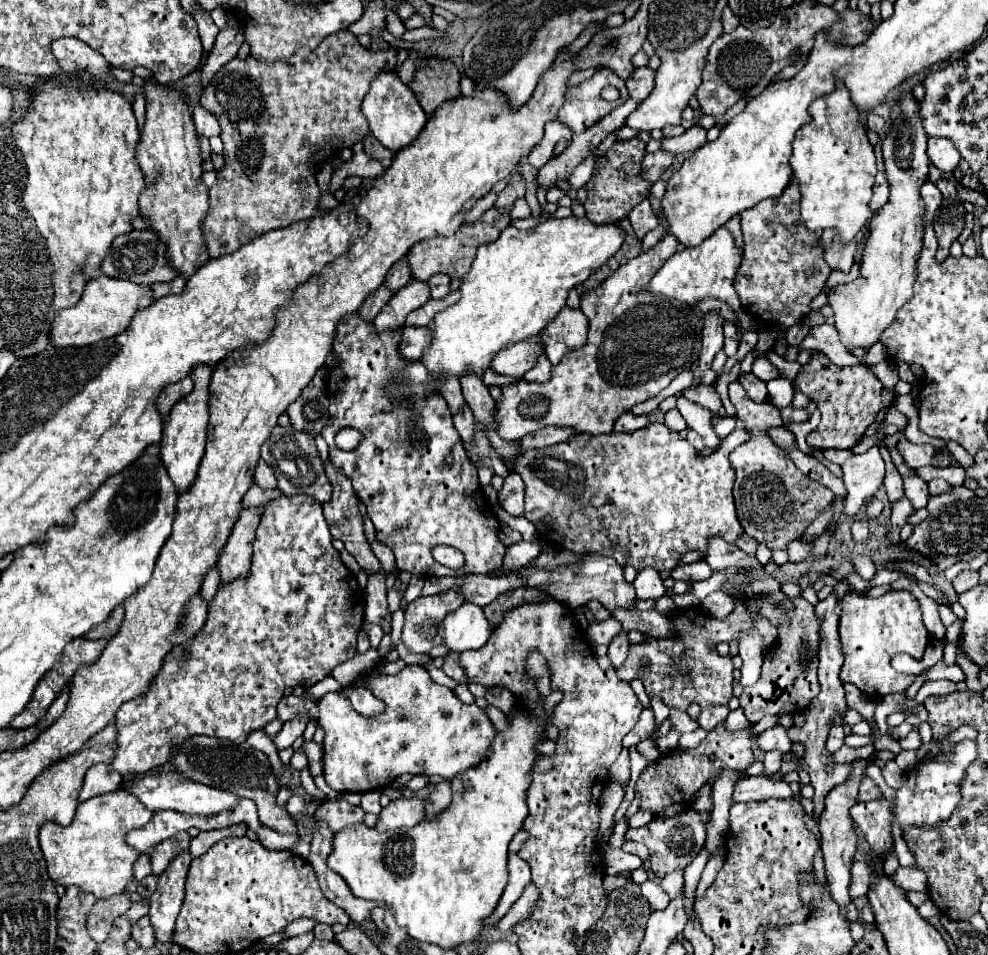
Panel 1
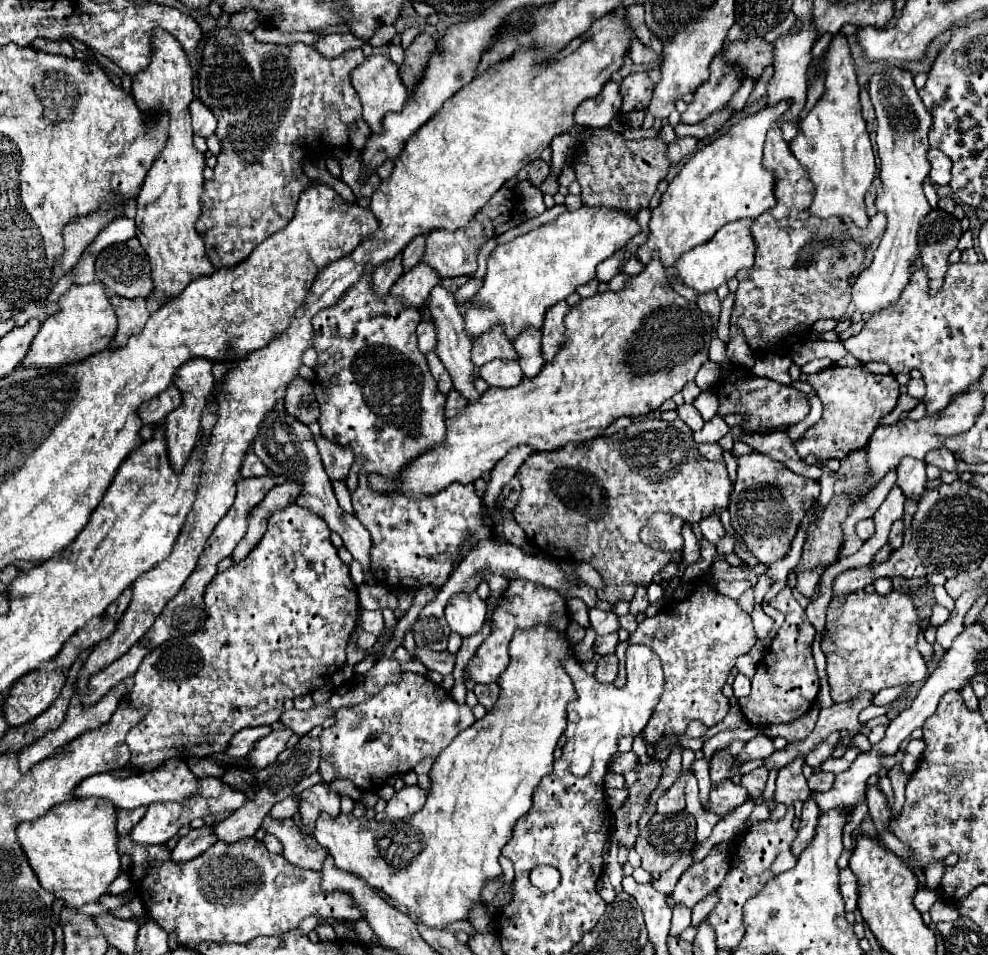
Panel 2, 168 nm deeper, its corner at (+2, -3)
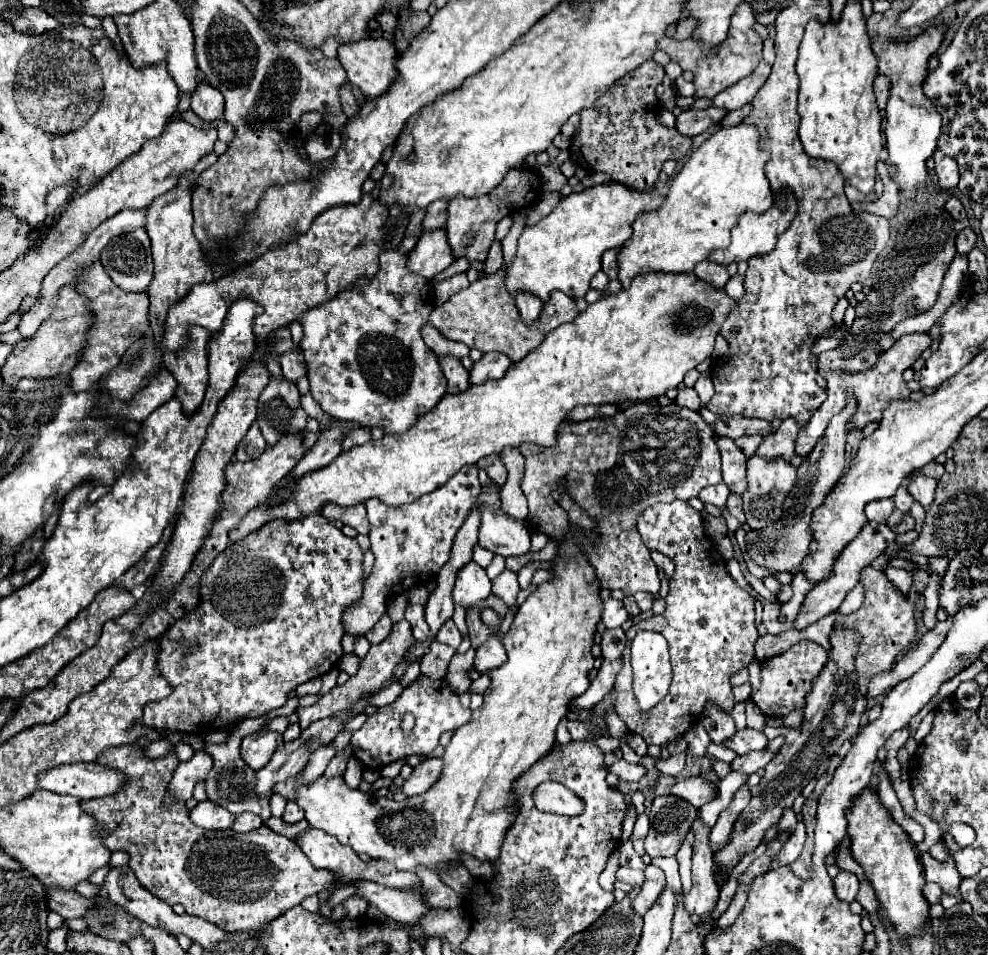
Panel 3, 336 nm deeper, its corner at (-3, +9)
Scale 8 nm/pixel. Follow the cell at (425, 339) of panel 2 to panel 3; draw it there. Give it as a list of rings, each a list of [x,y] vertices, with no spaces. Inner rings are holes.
[[[498,270],[496,274],[482,274],[476,282],[472,282],[468,288],[452,294],[444,304],[436,306],[430,314],[430,324],[444,334],[446,338],[454,342],[464,342],[470,348],[476,348],[480,352],[504,352],[512,362],[522,360],[528,352],[538,348],[548,332],[558,328],[560,324],[572,322],[576,318],[578,308],[570,296],[556,290],[552,292],[550,300],[544,304],[542,314],[536,322],[536,326],[526,326],[520,320],[520,314],[516,310],[514,298],[508,294],[504,286],[504,270]]]

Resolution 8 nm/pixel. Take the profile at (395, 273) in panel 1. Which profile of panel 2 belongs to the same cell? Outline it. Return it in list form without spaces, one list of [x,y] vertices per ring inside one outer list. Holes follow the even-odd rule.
[[[417,236],[405,250],[403,250],[403,266],[405,270],[411,270],[423,256],[425,250],[425,236]]]

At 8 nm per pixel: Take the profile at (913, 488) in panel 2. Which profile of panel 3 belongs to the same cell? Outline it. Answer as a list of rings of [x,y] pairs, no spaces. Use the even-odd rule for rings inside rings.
[[[914,470],[908,476],[908,492],[914,496],[916,502],[920,502],[924,508],[928,508],[934,500],[934,490],[936,490],[936,480],[930,476],[924,476],[920,470]]]

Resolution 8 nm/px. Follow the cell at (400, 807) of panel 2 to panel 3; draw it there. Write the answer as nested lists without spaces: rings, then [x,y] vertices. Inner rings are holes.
[[[424,758],[412,772],[412,776],[400,788],[408,798],[424,794],[440,776],[442,760],[440,758]]]

